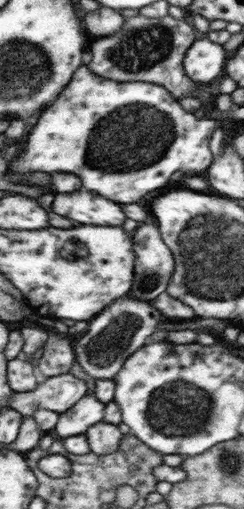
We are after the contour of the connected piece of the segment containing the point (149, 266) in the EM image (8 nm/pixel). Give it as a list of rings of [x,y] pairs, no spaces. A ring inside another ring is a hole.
[[[141,224],[131,232],[134,250],[134,265],[136,277],[129,294],[152,302],[154,296],[164,292],[173,271],[172,254],[153,224]]]

